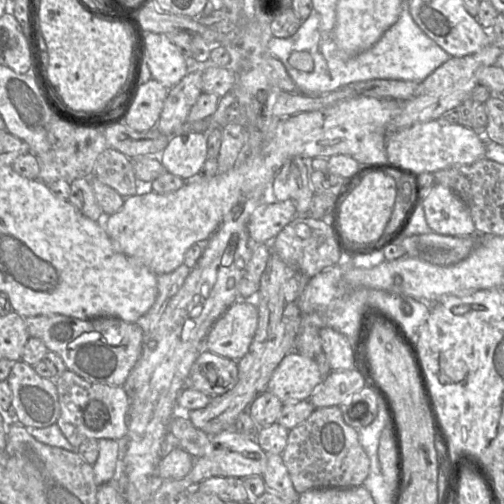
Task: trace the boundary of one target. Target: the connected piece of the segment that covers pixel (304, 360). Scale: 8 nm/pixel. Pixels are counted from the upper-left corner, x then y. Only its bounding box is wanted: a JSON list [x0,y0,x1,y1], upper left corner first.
[267,350,323,403]

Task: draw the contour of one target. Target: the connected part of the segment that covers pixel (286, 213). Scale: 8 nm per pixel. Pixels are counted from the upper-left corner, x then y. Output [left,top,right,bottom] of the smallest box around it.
[247,200,297,244]

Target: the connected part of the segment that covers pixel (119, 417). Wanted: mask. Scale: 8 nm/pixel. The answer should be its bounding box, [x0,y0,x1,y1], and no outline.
[54,370,130,448]

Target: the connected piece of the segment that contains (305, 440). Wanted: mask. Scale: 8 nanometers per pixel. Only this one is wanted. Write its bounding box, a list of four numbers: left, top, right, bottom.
[281,406,370,494]

